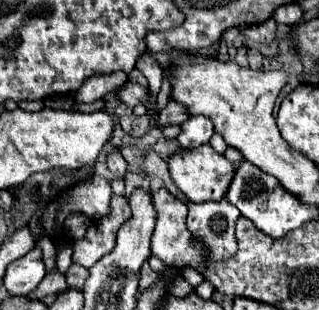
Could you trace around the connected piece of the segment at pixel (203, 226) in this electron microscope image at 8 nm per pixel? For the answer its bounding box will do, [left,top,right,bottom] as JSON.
[186,198,240,260]

